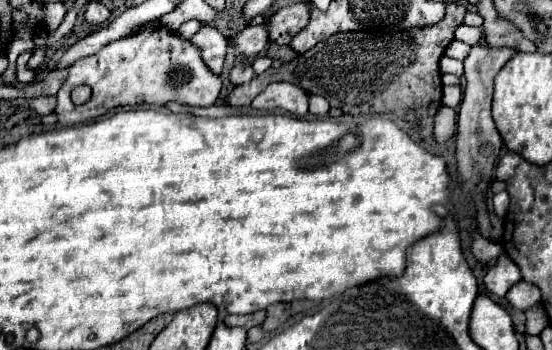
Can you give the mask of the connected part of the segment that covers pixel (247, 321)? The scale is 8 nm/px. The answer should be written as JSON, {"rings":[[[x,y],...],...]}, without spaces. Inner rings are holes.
{"rings":[[[259,310],[255,314],[247,314],[247,316],[233,316],[233,314],[227,314],[225,316],[225,324],[227,326],[241,326],[241,328],[253,328],[253,326],[259,326],[263,320],[265,320],[267,312],[265,310]]]}

